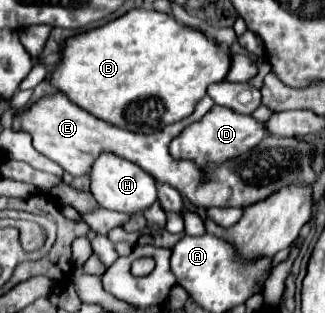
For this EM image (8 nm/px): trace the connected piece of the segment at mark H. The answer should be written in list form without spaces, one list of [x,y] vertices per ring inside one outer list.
[[[100,154],[90,168],[90,192],[98,200],[102,208],[108,210],[118,210],[126,214],[140,214],[146,210],[152,202],[156,202],[156,188],[154,188],[154,178],[146,174],[138,164],[120,158],[116,154]]]

